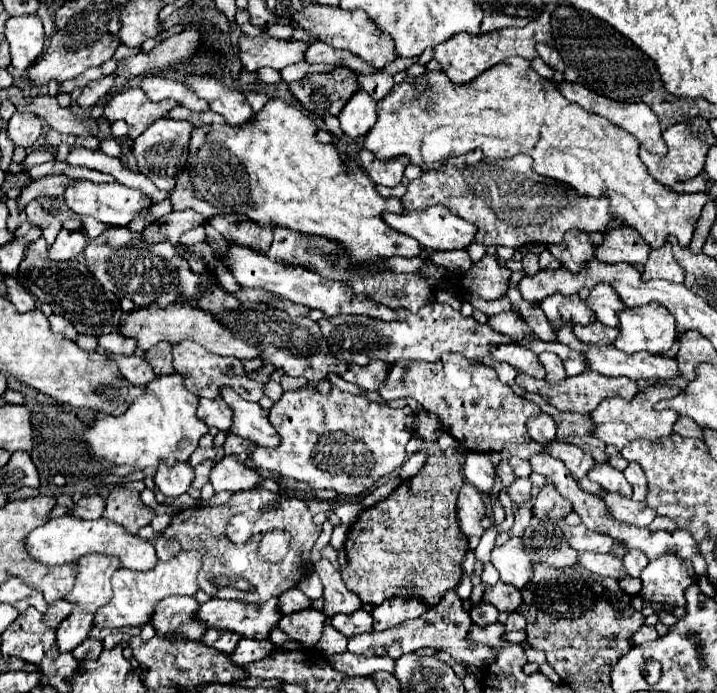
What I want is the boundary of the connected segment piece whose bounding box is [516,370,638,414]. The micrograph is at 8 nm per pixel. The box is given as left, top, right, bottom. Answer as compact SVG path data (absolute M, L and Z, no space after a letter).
M586 370L578 376L568 376L568 378L564 378L564 382L556 382L556 384L548 384L546 380L536 380L524 372L518 372L516 384L522 386L526 392L540 394L548 404L556 406L562 412L580 412L580 414L590 414L600 404L600 400L604 400L604 398L620 396L620 398L628 400L638 392L638 384L632 382L630 378L608 378L608 376L590 372L590 370Z

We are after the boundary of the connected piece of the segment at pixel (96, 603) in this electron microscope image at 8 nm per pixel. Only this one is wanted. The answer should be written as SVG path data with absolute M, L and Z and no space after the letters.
M86 554L76 562L76 574L74 574L74 588L68 594L66 600L70 600L74 604L72 614L60 622L60 626L56 628L56 644L60 652L72 652L90 632L92 628L92 620L94 614L100 606L108 604L112 598L112 574L114 570L120 568L120 562L116 558L110 556L100 556L100 554Z

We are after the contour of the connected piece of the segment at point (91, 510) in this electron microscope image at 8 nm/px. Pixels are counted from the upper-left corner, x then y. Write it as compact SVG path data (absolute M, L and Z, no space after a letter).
M92 494L92 498L80 498L68 510L68 514L84 518L84 520L94 520L94 518L102 516L102 510L104 510L104 498L100 498L98 494Z

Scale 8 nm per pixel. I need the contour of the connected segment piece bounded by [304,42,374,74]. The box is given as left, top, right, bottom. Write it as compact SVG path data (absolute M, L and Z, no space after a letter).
M316 42L308 48L308 54L304 54L304 60L308 64L332 64L332 66L346 66L356 70L358 74L372 74L374 66L362 58L358 58L356 54L348 52L348 50L338 50L332 48L324 42Z

